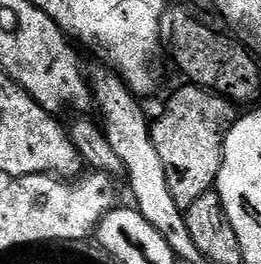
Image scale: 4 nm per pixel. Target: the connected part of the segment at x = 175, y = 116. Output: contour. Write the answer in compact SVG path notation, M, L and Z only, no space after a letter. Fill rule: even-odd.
M185 83L183 87L169 98L164 113L157 120L155 117L151 121L151 126L154 150L158 150L158 155L162 158L162 167L166 169L170 198L174 198L179 208L185 209L189 208L196 199L202 198L202 194L215 189L224 157L224 143L228 132L238 119L238 108L226 97L216 92L207 92L205 88L200 88L196 84Z

